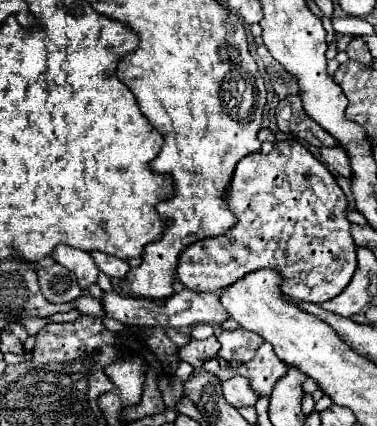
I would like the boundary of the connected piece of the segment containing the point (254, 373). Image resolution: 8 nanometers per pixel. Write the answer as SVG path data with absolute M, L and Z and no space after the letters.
M263 343L255 357L247 363L243 363L237 369L224 369L224 374L221 374L221 368L217 358L207 360L203 364L206 371L215 373L222 381L228 380L236 374L243 375L249 379L251 387L263 397L263 395L271 395L273 385L279 377L283 377L287 373L287 363L279 361L279 357L275 355L275 351L271 351L271 343Z

